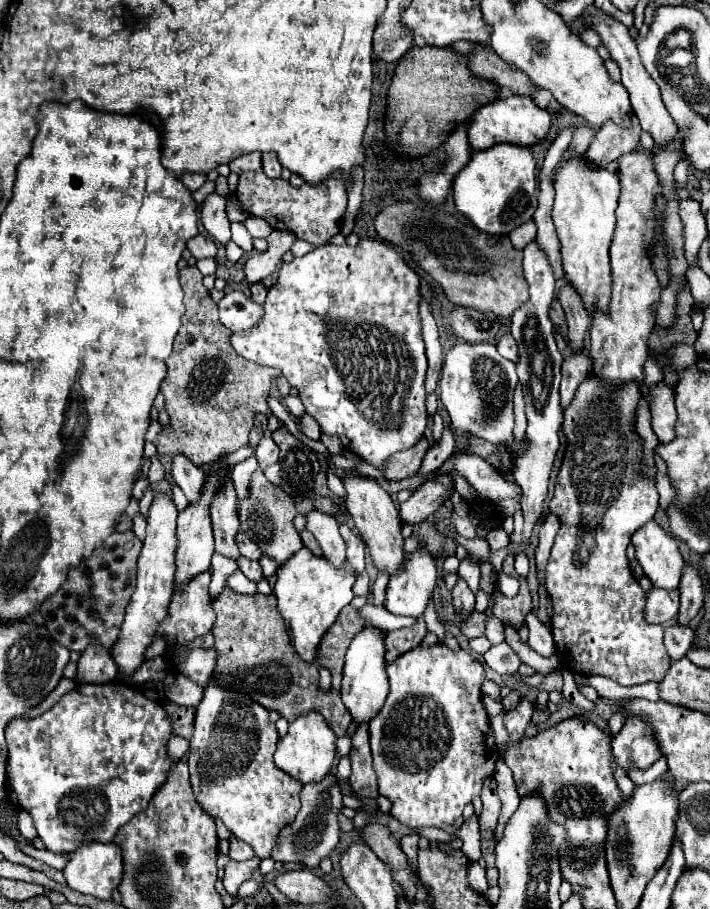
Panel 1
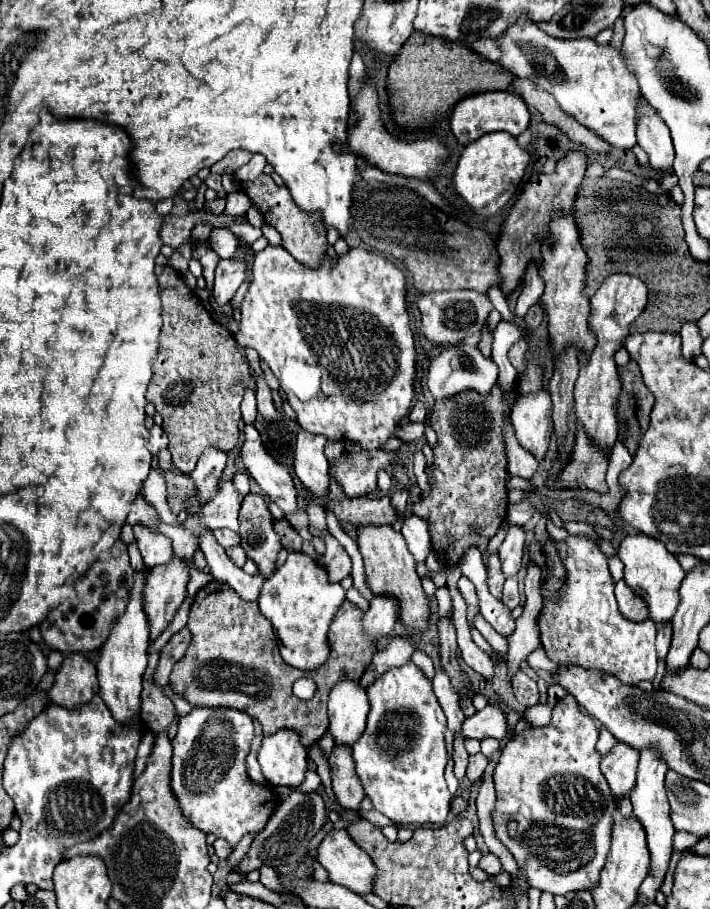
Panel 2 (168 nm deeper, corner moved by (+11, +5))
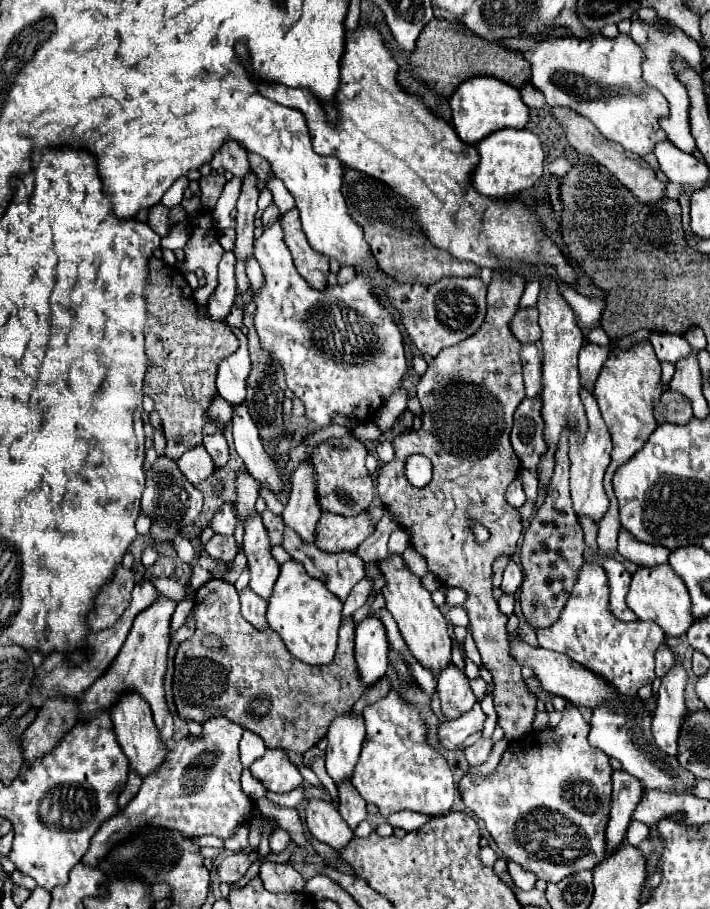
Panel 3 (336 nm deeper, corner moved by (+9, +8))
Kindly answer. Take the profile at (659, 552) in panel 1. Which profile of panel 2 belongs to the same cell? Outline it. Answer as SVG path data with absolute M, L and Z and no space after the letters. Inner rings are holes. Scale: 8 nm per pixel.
M636 533L636 535L626 535L622 539L618 557L624 563L624 581L646 599L650 609L650 619L656 623L668 623L674 617L674 611L678 609L680 603L678 589L686 575L676 555L666 551L666 547L658 543L658 539L648 537L644 533Z

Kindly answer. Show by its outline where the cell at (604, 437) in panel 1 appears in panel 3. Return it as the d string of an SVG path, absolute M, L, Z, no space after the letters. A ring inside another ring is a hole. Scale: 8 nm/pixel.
M584 564L560 620L552 628L544 628L536 634L542 648L566 654L604 678L622 696L636 696L644 684L654 680L654 654L666 642L658 624L640 620L624 624L622 620L614 620L612 612L608 612L608 576L598 564Z

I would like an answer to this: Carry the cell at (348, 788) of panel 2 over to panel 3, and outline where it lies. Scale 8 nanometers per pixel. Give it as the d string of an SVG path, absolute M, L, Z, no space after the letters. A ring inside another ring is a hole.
M340 784L340 814L344 822L354 830L362 820L366 820L366 802L362 796L352 788L352 784Z

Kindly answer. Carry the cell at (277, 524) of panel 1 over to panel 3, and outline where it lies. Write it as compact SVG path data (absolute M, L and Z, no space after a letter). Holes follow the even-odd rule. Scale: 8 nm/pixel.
M254 514L248 518L248 524L244 526L244 554L250 568L250 584L260 598L268 600L274 588L274 582L278 578L278 562L270 554L270 540L266 534L266 528L262 526L260 514Z

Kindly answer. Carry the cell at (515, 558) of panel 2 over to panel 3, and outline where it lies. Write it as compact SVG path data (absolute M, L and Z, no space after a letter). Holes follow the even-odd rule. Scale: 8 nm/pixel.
M510 562L504 570L504 580L502 580L502 592L504 594L516 594L516 590L520 588L522 584L522 572L520 572L520 566Z

